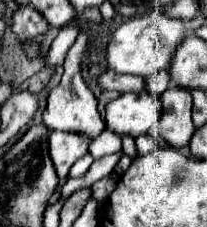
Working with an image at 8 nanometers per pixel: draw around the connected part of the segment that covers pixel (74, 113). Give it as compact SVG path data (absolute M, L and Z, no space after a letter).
M81 29L75 45L69 49L69 55L65 59L65 73L63 73L61 83L57 87L53 87L47 95L47 105L45 105L45 111L43 111L43 123L53 131L87 133L87 137L95 139L105 129L105 123L103 123L103 119L97 111L97 99L91 93L91 89L85 85L85 81L81 77L81 67L79 67L81 55L89 47L89 39L91 39L89 29Z

